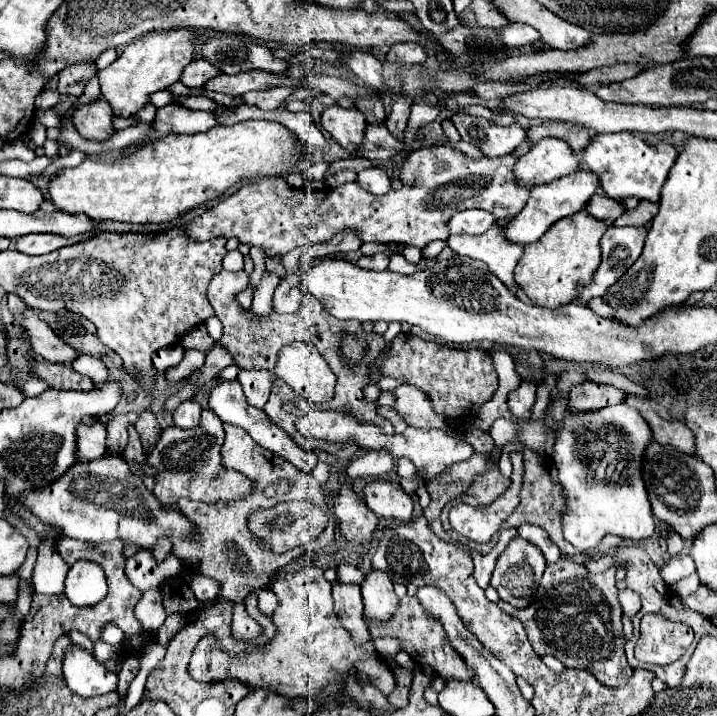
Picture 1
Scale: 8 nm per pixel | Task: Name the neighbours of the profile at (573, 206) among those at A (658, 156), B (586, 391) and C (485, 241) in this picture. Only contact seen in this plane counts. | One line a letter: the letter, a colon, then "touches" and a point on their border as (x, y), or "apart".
A: touches (596, 173)
B: apart
C: touches (510, 240)

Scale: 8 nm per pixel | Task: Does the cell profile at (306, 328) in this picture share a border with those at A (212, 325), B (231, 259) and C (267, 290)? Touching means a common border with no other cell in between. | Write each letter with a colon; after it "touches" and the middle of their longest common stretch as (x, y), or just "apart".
A: touches (222, 325)
B: touches (232, 270)
C: touches (266, 316)

